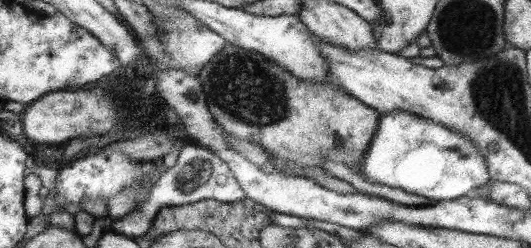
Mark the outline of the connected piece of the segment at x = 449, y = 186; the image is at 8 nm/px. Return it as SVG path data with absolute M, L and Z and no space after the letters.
M400 110L381 115L372 145L368 147L368 153L358 165L358 174L370 182L384 184L390 188L400 188L408 194L423 196L434 201L452 201L467 197L475 189L486 185L490 178L484 155L466 135L456 133L444 127L442 123L434 123L410 111Z

